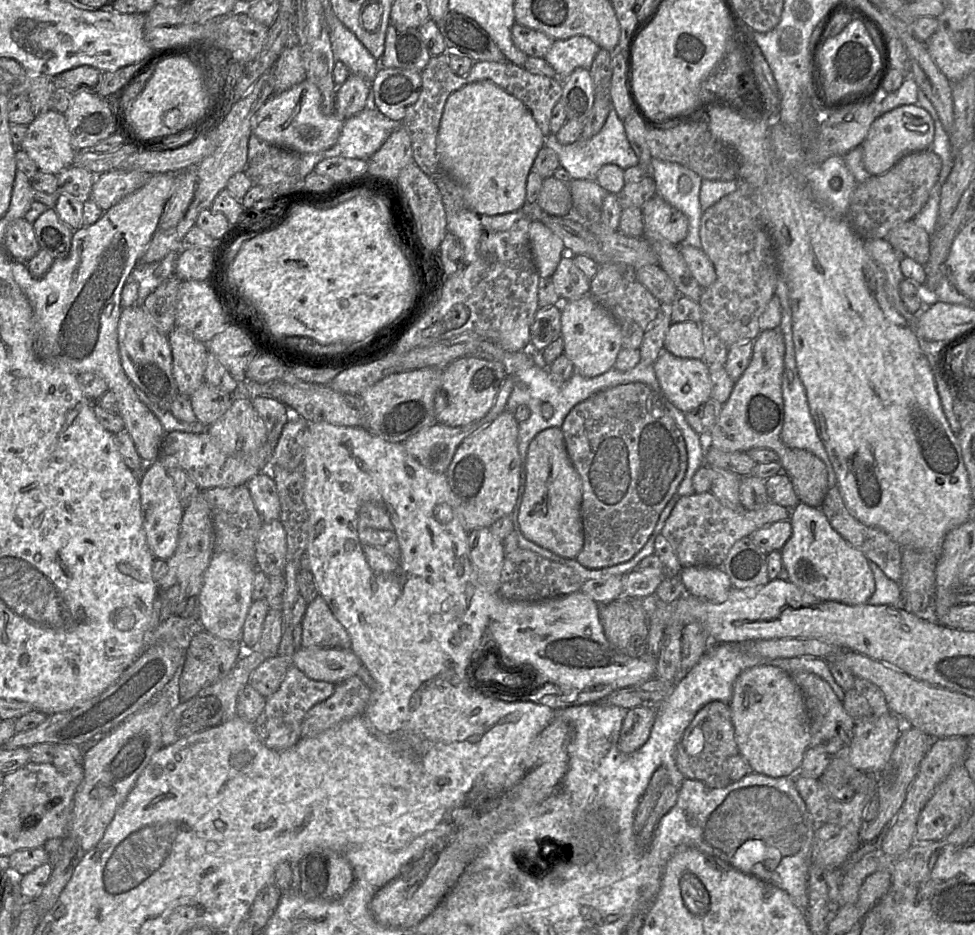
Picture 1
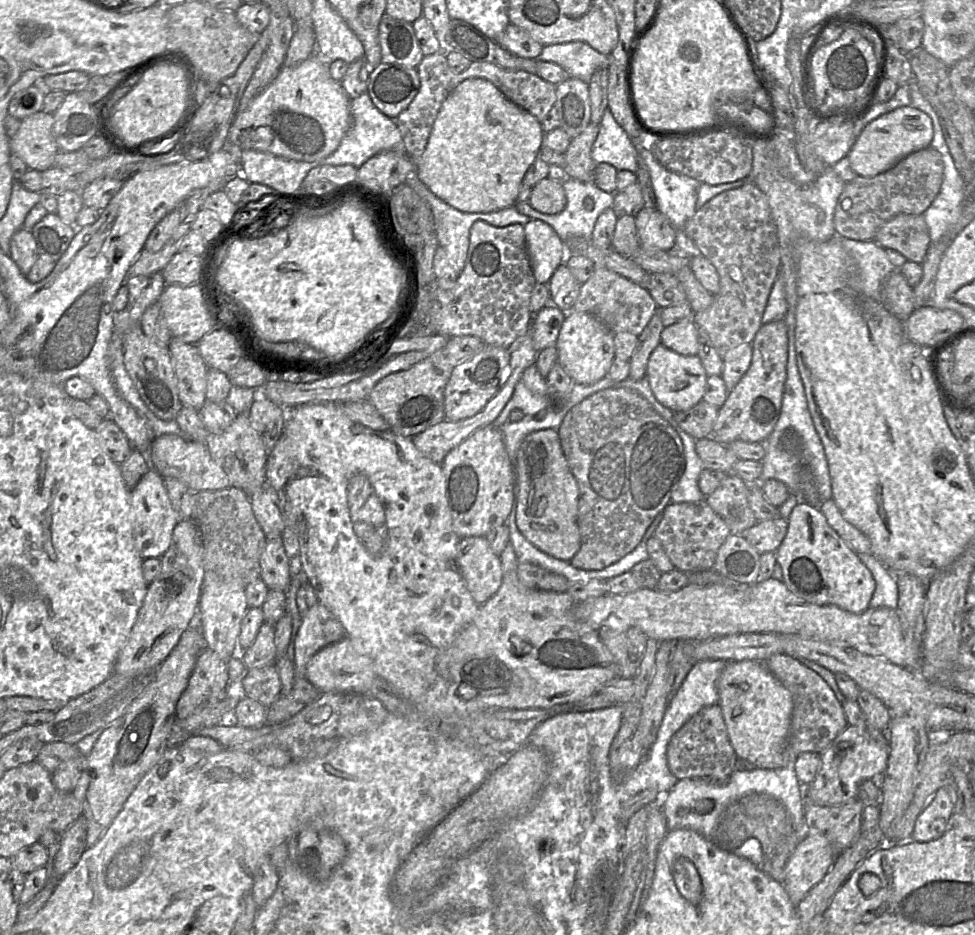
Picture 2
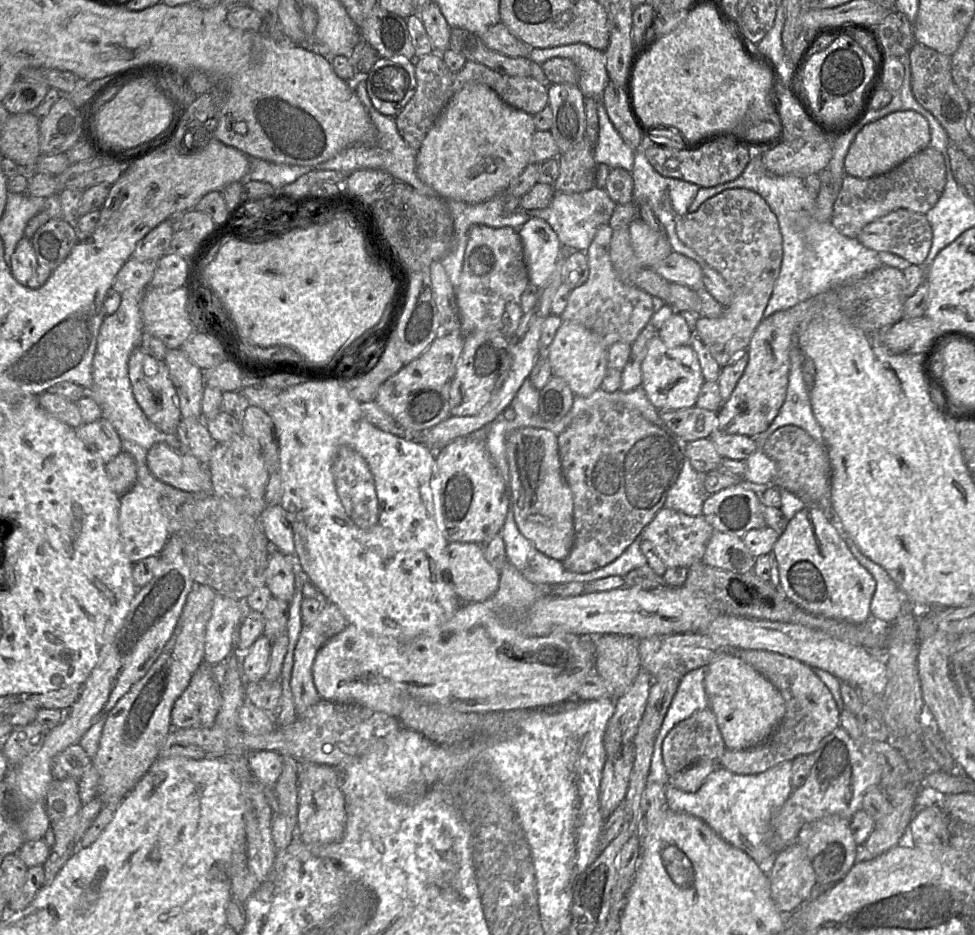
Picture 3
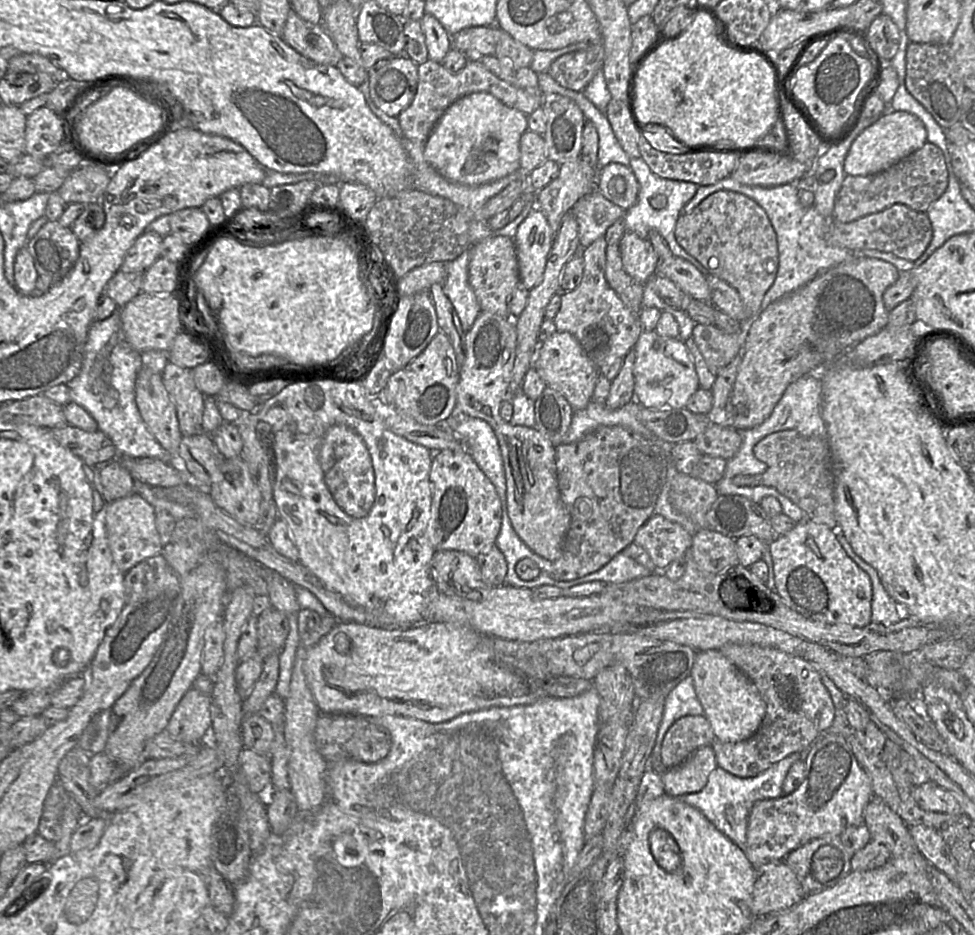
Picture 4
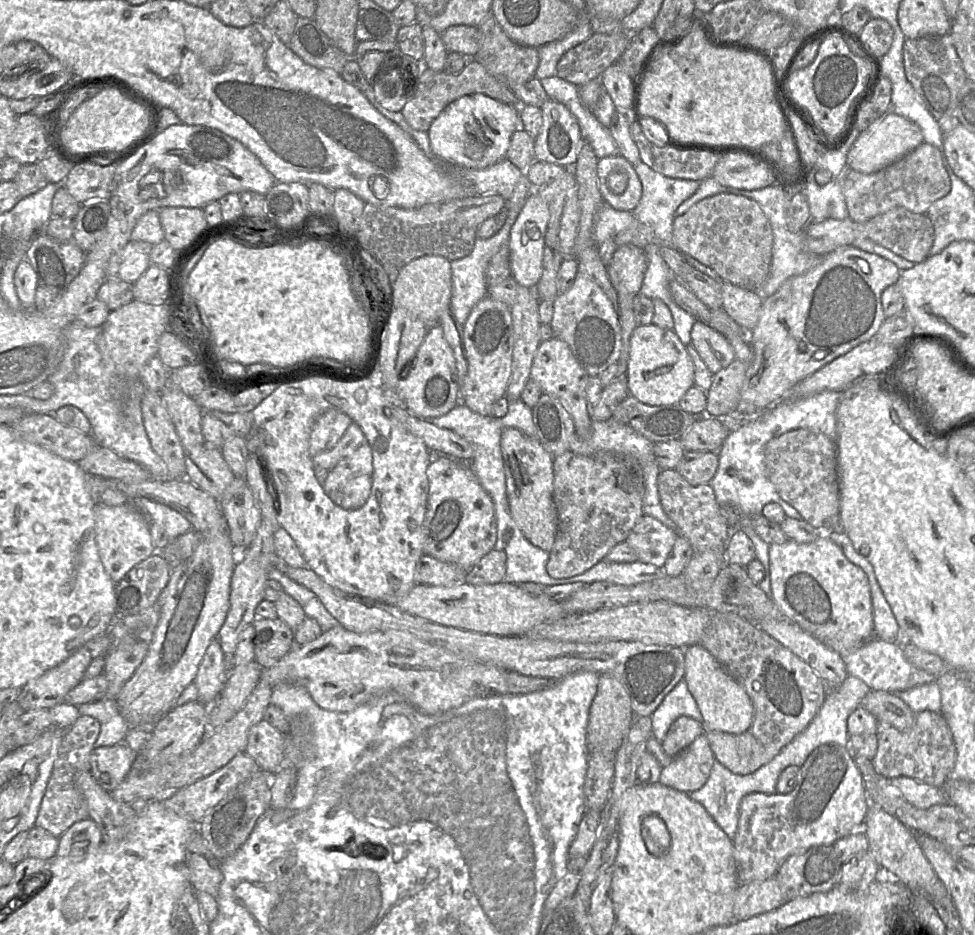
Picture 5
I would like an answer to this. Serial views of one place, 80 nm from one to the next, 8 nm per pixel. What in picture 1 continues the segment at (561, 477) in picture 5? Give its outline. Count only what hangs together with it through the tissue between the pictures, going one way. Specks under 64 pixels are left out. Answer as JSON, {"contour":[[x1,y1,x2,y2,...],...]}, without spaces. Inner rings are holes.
{"contour":[[640,382,593,394,569,412,561,430,568,456,582,481,584,545,576,560,588,569,627,562,646,544,662,511,676,494,686,474,688,455,682,432,658,394]]}

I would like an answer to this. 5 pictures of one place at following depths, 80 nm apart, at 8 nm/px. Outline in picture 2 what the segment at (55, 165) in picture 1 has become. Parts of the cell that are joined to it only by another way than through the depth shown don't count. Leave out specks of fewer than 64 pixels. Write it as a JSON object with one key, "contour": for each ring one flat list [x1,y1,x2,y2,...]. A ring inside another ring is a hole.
{"contour":[[39,111,21,120,18,132,9,139,11,153,20,157,30,170,43,172,54,166,55,156,60,150,53,134,53,125,53,114]]}

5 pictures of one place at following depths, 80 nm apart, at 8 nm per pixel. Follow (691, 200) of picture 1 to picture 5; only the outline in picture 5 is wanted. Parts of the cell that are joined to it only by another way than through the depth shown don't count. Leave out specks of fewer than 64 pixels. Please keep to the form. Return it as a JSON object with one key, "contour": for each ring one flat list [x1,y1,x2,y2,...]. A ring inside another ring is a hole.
{"contour":[[642,161,641,163,638,163,636,165,633,166,634,167,634,170,636,172,636,174,638,175,640,181,641,181,641,184,642,184,642,196,641,196,641,199,637,205,637,207,632,211,633,215,644,225,648,226,651,228,652,230,652,233,655,237,655,241,654,243,659,245,659,246,662,246,662,245,665,245,667,247,670,247,672,249,675,249,677,251,679,251,681,254,682,254,682,257,686,260,686,262,691,265,692,267,695,267,695,258,693,258,692,256,688,255,688,254,685,254,683,252,681,252,680,250,678,250,678,248,676,247,675,243,674,243,674,240,673,240,673,222,674,222,674,219,676,218,675,217,675,211,677,210,677,208,684,202,686,201,687,199,689,199,696,191,697,189,699,188,699,185,700,185,700,182,697,181,697,180,688,180,688,179,676,179,676,178,670,178,670,177,666,177,662,174,659,174,657,172,655,172,654,170,652,170,650,167,648,167,646,164,644,164,644,162]]}

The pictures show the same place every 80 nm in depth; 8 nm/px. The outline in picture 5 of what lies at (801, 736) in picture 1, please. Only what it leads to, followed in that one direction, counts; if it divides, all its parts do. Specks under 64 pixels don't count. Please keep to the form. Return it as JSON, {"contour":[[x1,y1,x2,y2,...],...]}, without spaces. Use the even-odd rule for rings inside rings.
{"contour":[[700,644,684,649,684,680,702,714,705,729,733,735,745,732,752,723,754,709,743,686]]}

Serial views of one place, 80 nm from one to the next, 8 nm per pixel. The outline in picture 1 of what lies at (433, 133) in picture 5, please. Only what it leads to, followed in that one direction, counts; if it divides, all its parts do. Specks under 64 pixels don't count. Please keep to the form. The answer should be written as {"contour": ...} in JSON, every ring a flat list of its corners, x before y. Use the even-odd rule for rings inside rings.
{"contour":[[482,80,463,86,447,99,437,136,437,156,442,171,461,186,465,209,484,215,511,213,526,203,527,178,545,139,523,102,492,81]]}

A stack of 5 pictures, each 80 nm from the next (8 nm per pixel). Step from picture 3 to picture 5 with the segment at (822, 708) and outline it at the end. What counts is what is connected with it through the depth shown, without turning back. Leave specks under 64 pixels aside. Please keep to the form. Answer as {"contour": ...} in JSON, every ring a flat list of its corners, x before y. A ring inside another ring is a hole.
{"contour":[[713,612,713,615,713,618,704,630,699,644,705,649,707,649,713,655,713,657,722,665,722,667,743,686,752,702,754,712,750,727,745,732,739,735,733,735,725,732,718,732,712,730,706,730,704,735,706,736,710,748,714,754,714,757,718,762,720,762,723,766,725,766,734,774,747,775,753,773,761,766,771,761,784,746,790,743,800,732,802,732,809,725,809,723,818,713,819,709,822,707,827,697,825,692,825,683,808,663,806,663,804,660,794,654,789,648,784,646,778,640,768,635,753,621,745,619,744,617,741,617,733,612]]}

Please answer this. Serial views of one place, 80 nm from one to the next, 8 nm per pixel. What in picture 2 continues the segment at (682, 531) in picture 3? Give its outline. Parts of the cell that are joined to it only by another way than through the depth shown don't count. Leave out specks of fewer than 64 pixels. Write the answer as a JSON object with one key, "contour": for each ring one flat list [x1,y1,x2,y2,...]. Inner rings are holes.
{"contour":[[706,502,669,504,663,510,663,517,654,536,657,538,674,565,675,569,686,573,713,569,717,552,731,530]]}

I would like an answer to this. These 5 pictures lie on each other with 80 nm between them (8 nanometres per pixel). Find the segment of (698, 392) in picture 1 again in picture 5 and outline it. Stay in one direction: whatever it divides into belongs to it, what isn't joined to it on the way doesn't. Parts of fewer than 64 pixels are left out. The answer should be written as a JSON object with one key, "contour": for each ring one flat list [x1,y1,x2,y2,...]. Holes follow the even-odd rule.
{"contour":[[651,323,637,326,631,335,626,376,630,396,641,403,651,406,676,405,694,386,694,364,687,348,673,330]]}

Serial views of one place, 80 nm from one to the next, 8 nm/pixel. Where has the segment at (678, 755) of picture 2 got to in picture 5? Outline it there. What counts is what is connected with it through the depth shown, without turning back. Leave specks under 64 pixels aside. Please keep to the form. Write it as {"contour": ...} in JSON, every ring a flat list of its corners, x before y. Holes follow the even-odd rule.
{"contour":[[681,716,670,726,662,742,664,752,674,758,698,736,705,734,705,726,688,716]]}

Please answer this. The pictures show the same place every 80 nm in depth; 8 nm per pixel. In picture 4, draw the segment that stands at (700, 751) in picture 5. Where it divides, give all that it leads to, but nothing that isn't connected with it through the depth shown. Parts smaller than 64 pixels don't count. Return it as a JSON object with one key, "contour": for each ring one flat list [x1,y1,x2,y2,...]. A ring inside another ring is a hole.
{"contour":[[709,745,700,747,682,764,666,769,662,774,665,793,673,797,681,797,699,792,717,766,712,747]]}

